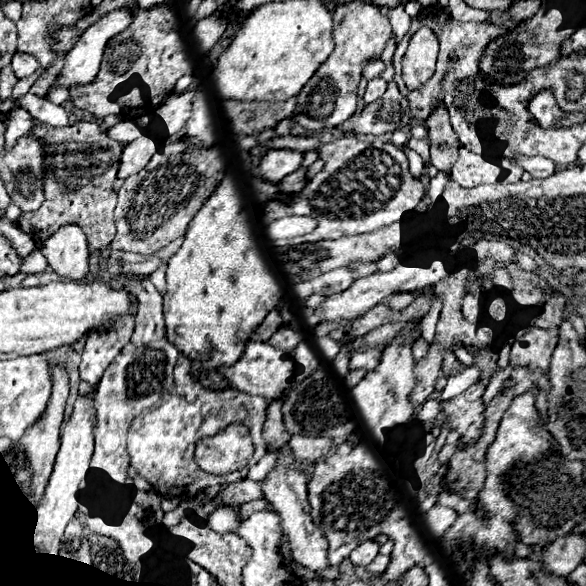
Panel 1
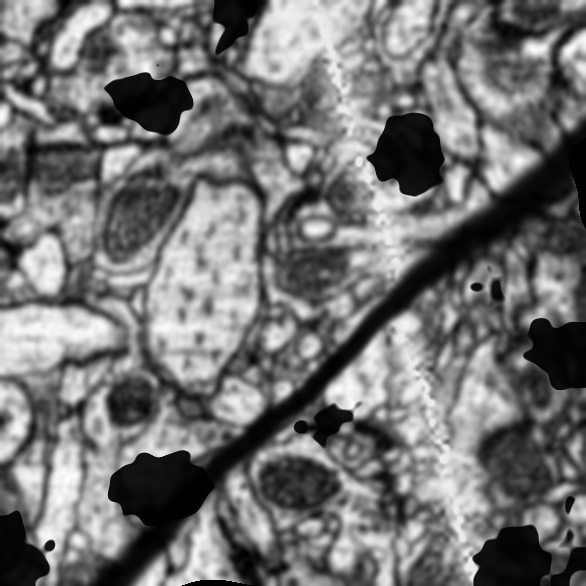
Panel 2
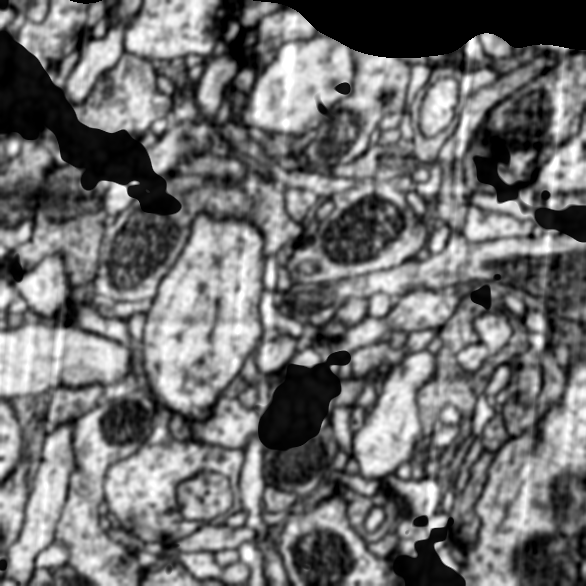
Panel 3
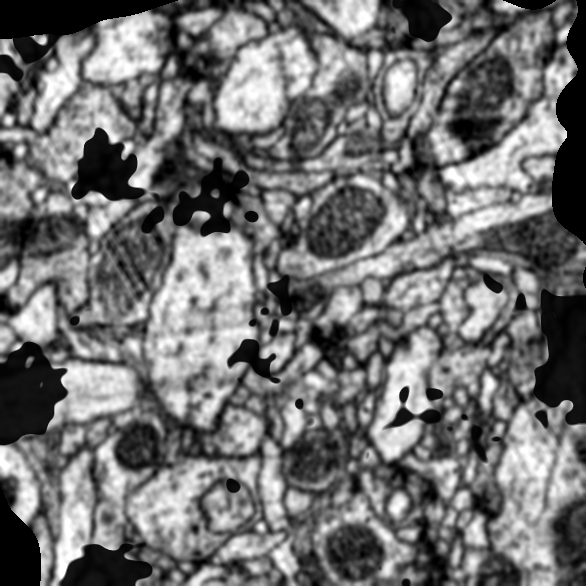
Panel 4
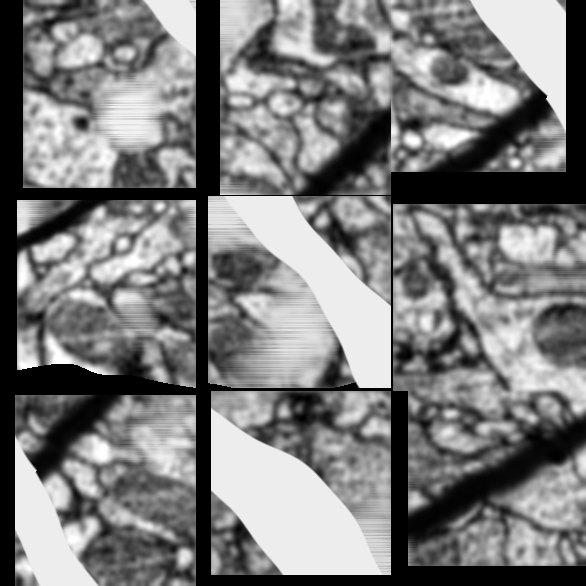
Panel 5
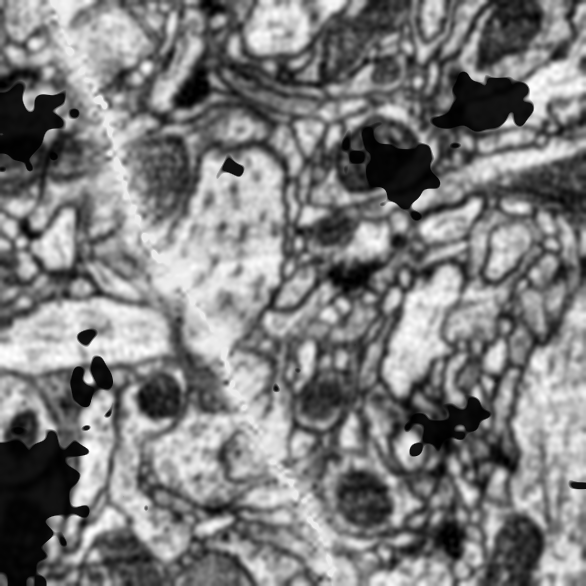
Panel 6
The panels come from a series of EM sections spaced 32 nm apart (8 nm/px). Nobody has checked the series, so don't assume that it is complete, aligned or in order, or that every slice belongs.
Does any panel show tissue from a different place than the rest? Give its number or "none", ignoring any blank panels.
5

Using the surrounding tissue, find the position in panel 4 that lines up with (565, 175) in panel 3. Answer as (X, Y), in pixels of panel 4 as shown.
(535, 136)

